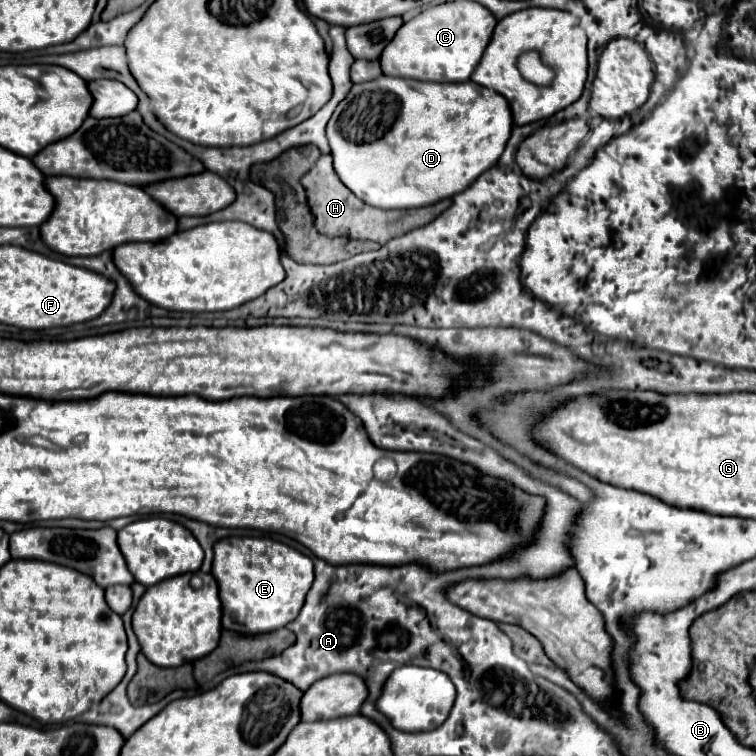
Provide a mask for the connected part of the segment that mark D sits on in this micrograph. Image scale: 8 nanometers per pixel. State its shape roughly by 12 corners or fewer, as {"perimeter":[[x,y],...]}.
{"perimeter":[[378,77],[326,125],[378,209],[462,193],[502,155],[508,101]]}

